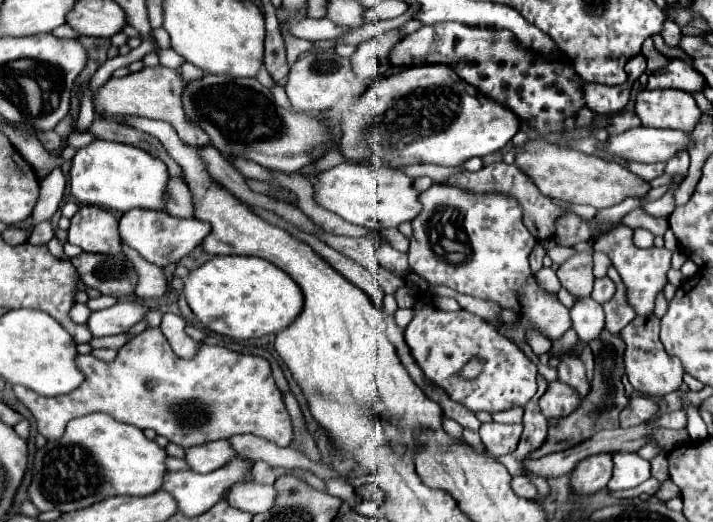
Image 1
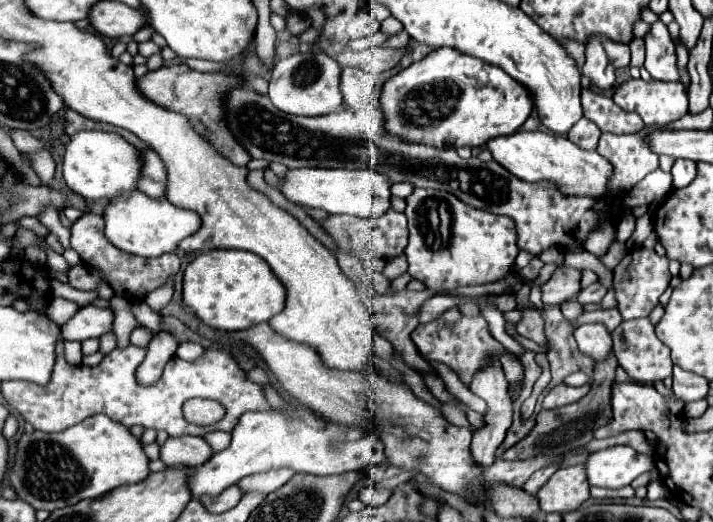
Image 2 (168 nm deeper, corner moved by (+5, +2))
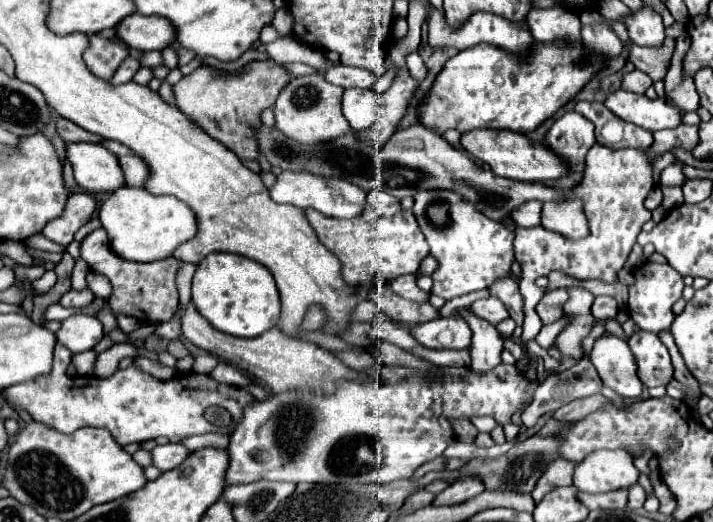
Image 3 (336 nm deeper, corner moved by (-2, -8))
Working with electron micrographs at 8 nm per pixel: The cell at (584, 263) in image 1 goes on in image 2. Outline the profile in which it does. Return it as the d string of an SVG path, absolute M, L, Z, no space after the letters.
M559 266L551 280L541 286L541 302L549 306L559 306L567 302L571 296L579 292L579 282L581 282L581 272L575 268Z

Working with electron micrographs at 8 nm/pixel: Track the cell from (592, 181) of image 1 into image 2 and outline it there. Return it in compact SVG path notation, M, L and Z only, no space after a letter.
M515 132L509 136L497 136L487 142L487 148L495 162L507 168L521 180L551 180L567 194L591 194L603 196L607 190L607 178L611 176L611 164L595 150L583 150L569 138L547 132Z

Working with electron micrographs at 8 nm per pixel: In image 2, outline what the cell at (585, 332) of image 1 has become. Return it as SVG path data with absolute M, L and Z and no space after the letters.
M583 324L575 330L577 346L583 354L591 356L593 360L605 360L609 358L613 350L611 334L603 324Z

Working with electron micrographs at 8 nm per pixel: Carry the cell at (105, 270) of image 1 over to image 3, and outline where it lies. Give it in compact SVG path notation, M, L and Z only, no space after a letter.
M84 288L84 290L68 290L60 298L60 304L64 308L80 308L80 306L88 306L92 300L94 300L94 294L88 288Z

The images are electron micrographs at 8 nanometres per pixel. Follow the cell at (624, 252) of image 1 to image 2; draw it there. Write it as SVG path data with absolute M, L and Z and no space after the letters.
M639 248L639 250L627 252L627 256L619 262L619 266L615 268L613 274L615 274L615 278L613 278L615 296L619 302L617 308L623 316L623 320L649 316L651 310L659 304L659 296L667 290L667 286L671 282L669 260L665 256L659 256L655 250L649 250L649 248Z

